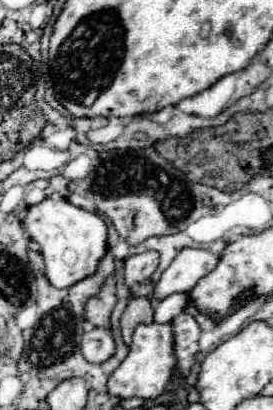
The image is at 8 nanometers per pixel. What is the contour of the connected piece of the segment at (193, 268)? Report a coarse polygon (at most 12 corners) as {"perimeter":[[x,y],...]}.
{"perimeter":[[182,249],[152,297],[188,293],[222,253]]}

